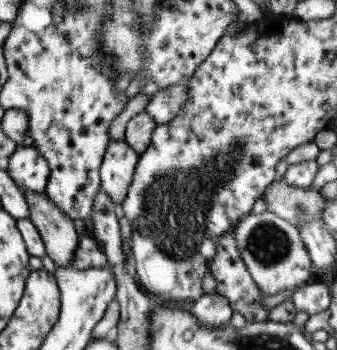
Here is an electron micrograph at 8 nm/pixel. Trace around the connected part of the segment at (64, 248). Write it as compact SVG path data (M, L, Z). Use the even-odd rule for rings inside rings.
M20 190L27 202L28 220L39 232L45 255L54 266L72 266L78 239L72 220L57 210L43 192Z

